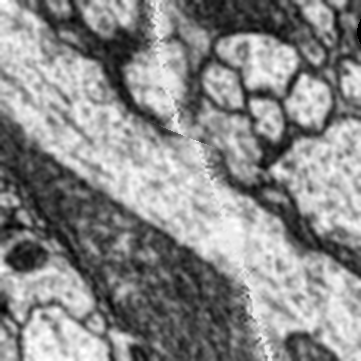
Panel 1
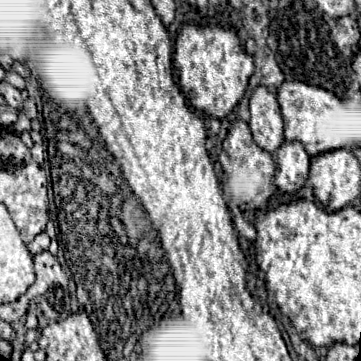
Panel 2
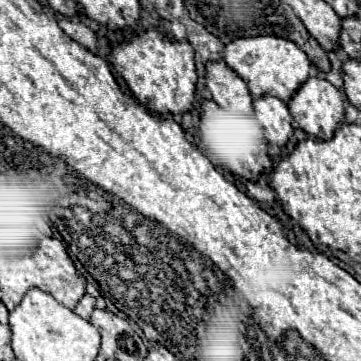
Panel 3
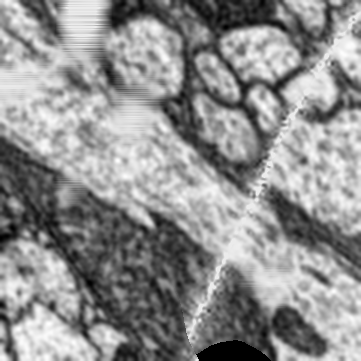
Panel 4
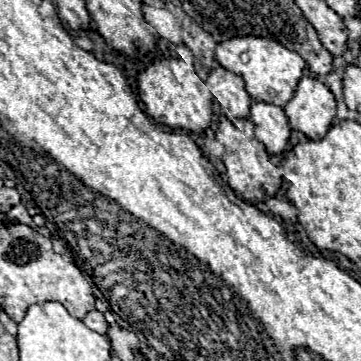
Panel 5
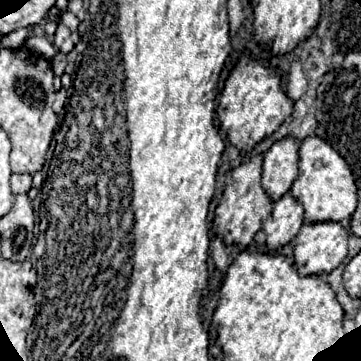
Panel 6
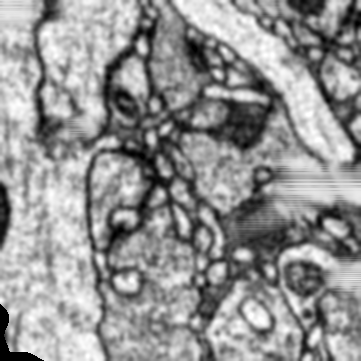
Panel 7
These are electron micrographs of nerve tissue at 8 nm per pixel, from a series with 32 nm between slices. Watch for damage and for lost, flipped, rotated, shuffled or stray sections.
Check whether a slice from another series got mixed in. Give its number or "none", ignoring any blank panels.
7

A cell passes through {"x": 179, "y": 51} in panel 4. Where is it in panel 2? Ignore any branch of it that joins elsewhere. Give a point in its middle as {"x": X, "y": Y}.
{"x": 213, "y": 68}

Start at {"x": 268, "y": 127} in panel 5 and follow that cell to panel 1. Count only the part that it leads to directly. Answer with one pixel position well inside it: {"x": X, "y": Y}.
{"x": 269, "y": 118}

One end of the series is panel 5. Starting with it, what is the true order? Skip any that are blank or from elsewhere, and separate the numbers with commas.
5, 1, 6, 3, 2, 4

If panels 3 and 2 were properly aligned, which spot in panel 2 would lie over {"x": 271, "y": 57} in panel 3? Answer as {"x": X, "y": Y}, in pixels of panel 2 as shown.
{"x": 319, "y": 115}

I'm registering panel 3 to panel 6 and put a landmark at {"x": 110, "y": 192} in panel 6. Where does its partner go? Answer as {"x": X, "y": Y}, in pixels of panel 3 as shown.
{"x": 147, "y": 244}

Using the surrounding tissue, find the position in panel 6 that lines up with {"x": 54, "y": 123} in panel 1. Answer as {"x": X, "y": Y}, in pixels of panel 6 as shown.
{"x": 152, "y": 30}

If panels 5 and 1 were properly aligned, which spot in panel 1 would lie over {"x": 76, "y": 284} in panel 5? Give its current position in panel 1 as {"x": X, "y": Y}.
{"x": 78, "y": 288}

